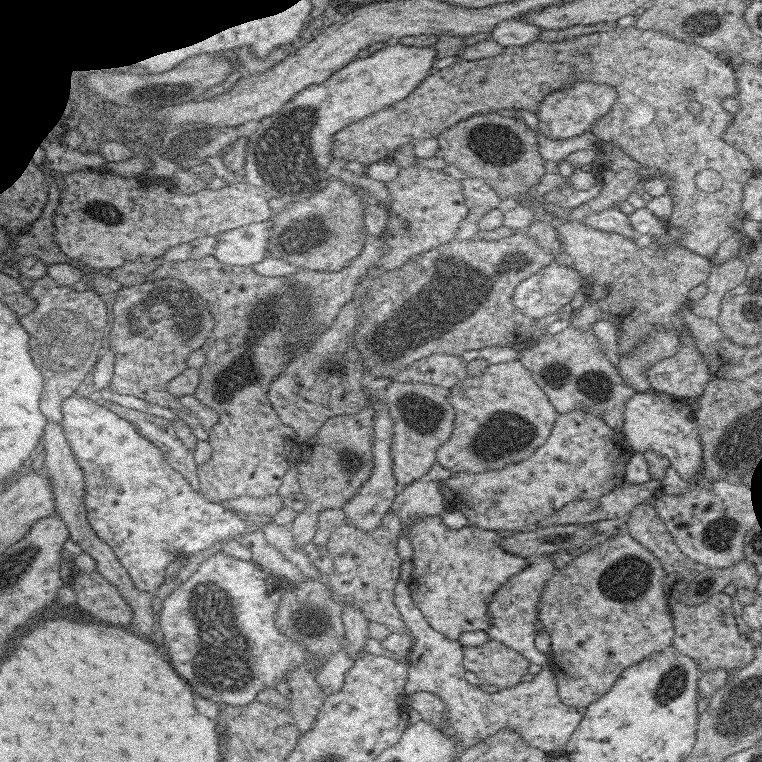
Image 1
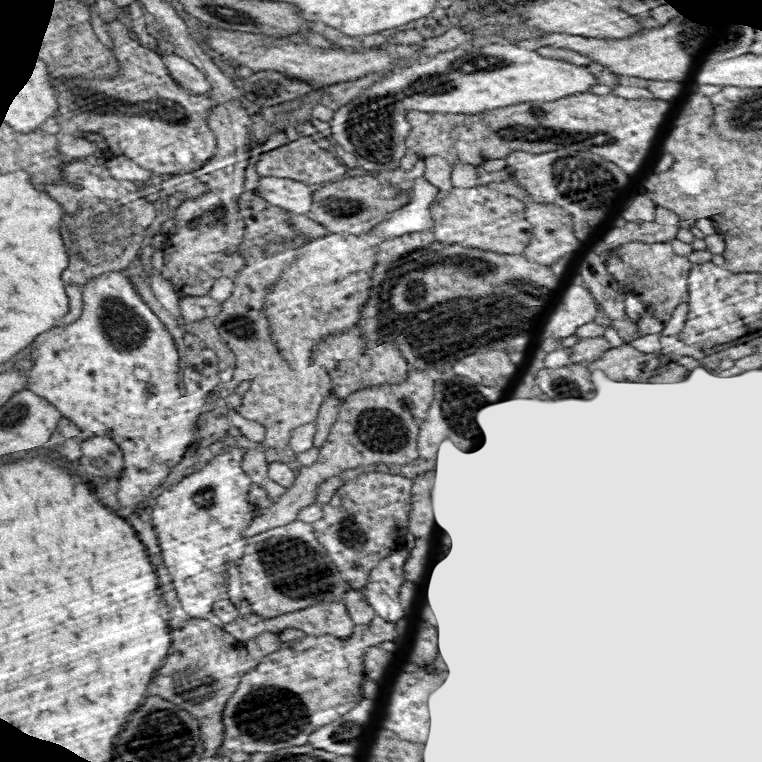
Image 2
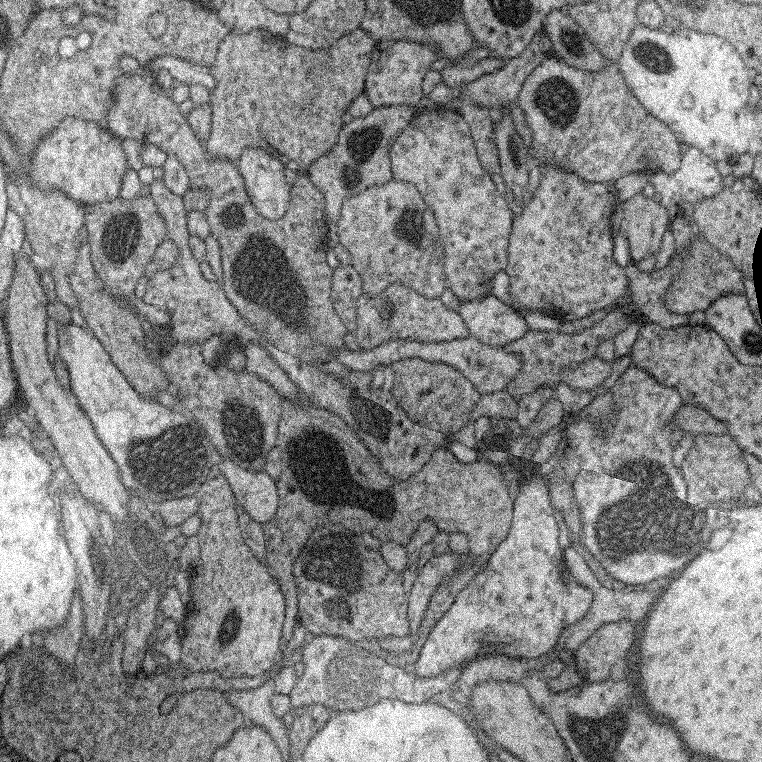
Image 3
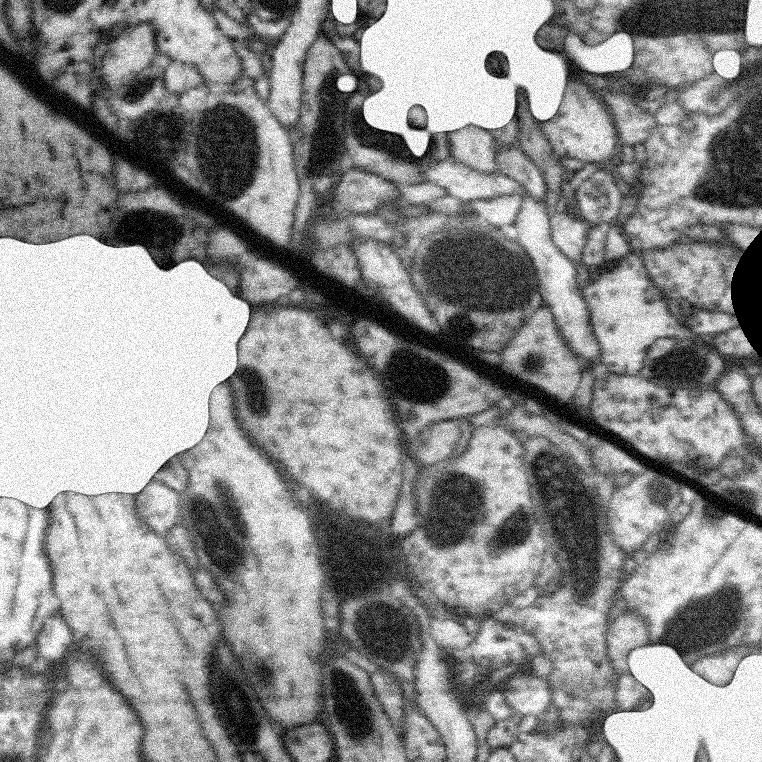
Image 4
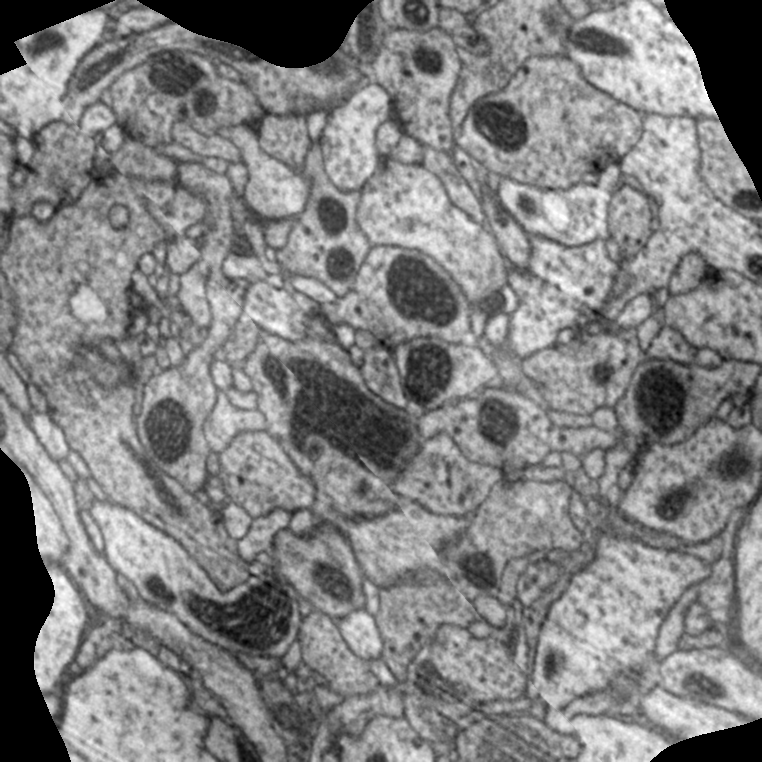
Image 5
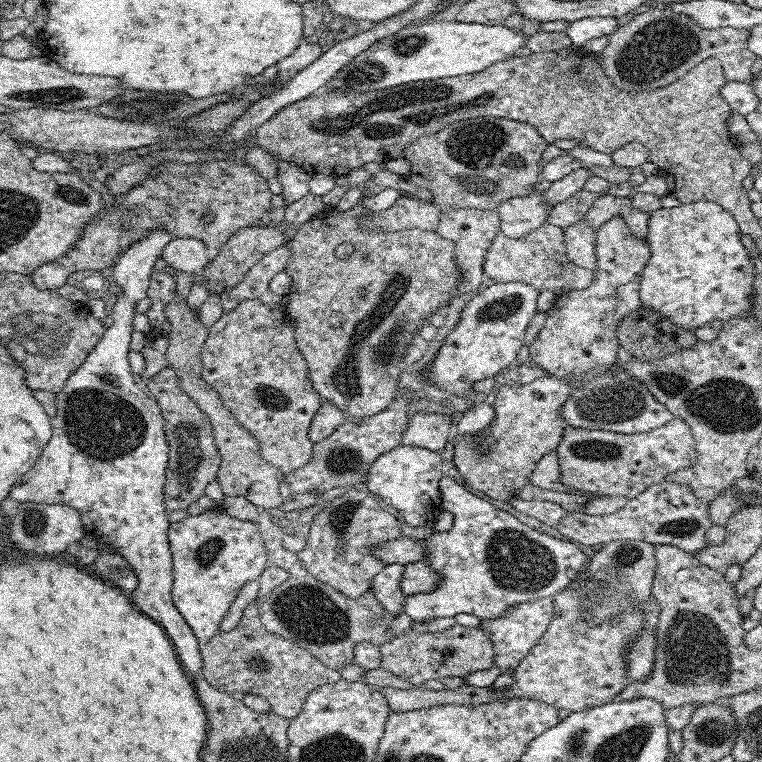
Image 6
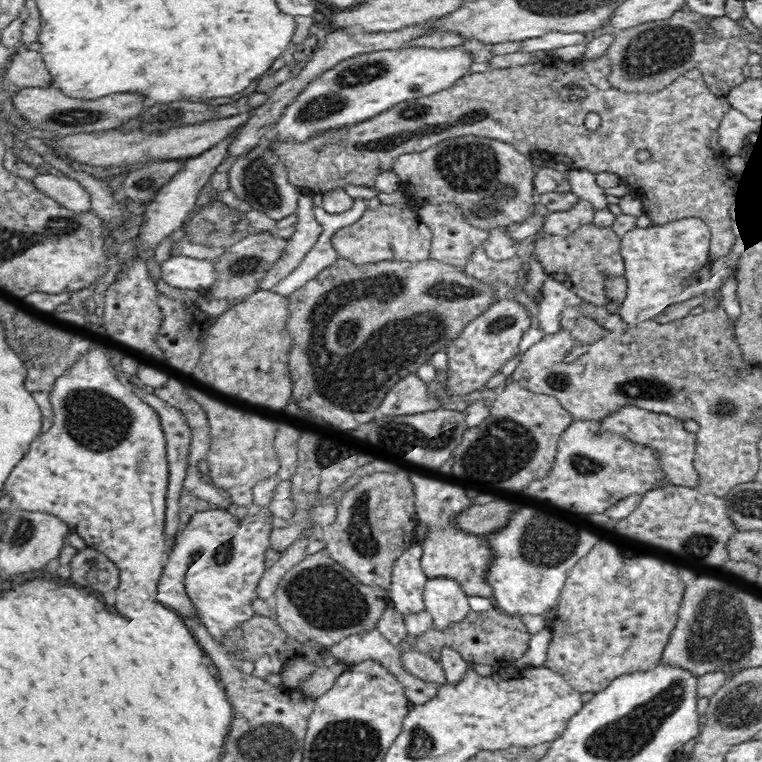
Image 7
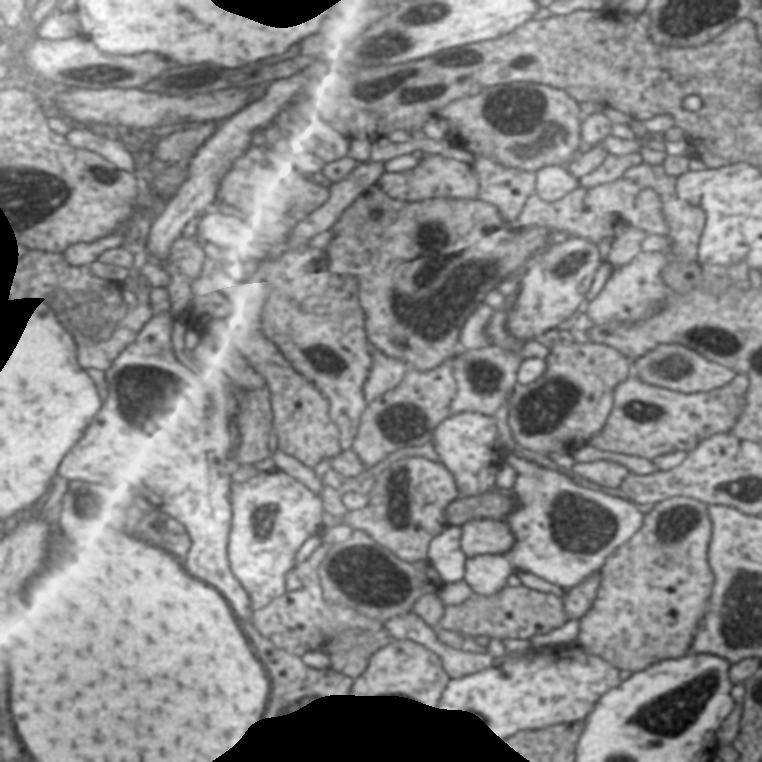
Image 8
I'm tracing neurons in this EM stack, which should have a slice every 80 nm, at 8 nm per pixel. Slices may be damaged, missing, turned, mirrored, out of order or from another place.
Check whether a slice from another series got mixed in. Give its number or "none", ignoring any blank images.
4

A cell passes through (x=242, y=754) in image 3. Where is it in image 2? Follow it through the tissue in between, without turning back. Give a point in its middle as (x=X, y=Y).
(x=25, y=99)

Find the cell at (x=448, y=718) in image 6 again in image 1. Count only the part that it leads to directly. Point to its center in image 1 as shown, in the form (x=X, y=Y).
(x=437, y=665)

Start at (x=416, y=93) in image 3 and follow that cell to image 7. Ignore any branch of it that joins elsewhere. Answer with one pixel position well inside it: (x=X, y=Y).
(x=675, y=449)

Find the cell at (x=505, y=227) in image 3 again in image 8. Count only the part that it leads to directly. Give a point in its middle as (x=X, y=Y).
(x=645, y=421)

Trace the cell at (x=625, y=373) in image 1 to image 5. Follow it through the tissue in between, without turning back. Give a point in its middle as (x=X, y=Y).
(x=274, y=191)

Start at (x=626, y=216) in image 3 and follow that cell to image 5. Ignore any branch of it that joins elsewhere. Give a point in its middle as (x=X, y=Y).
(x=630, y=217)

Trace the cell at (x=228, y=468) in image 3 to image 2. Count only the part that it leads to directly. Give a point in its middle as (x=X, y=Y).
(x=295, y=198)

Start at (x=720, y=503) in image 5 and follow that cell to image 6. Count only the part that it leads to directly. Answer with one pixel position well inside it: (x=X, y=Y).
(x=214, y=555)

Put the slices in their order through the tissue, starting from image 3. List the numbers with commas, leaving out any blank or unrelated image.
3, 1, 5, 2, 7, 8, 6

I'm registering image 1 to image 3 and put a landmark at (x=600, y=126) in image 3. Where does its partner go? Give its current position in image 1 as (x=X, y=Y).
(x=606, y=623)

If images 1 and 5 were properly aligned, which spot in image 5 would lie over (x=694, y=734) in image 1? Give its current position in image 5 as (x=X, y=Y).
(x=620, y=0)

